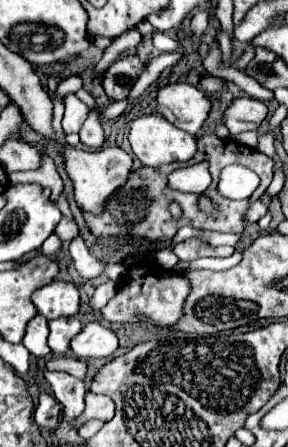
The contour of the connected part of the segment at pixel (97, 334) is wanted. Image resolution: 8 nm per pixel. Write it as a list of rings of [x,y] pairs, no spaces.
[[[88,323],[74,339],[72,353],[78,359],[106,359],[118,349],[118,337],[114,331],[102,327],[100,323]]]

